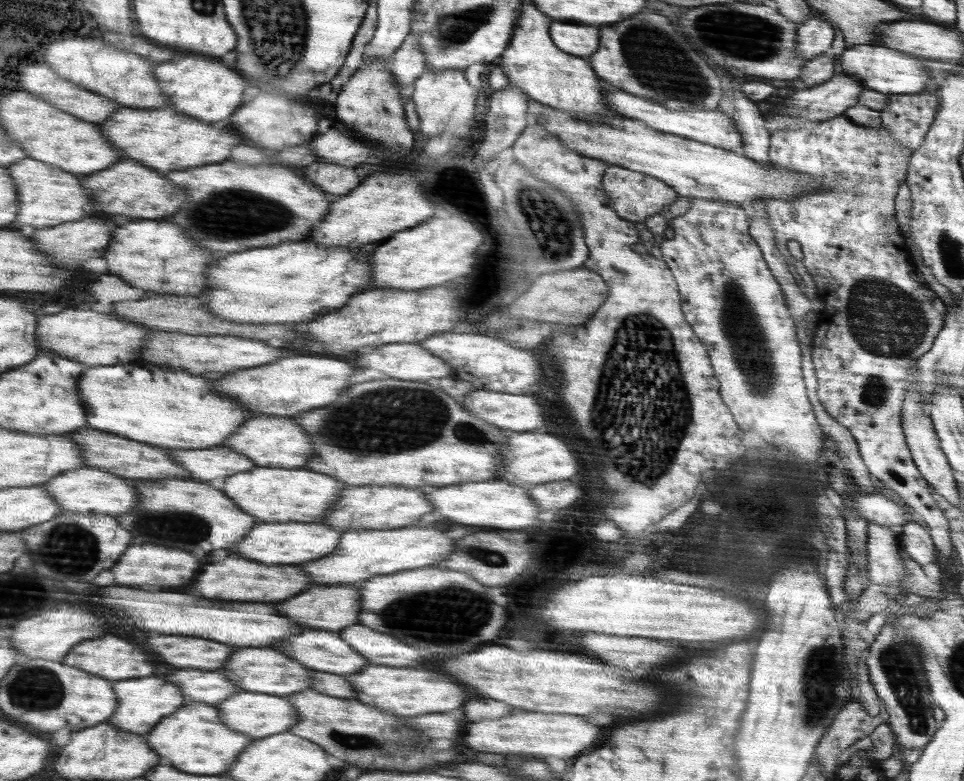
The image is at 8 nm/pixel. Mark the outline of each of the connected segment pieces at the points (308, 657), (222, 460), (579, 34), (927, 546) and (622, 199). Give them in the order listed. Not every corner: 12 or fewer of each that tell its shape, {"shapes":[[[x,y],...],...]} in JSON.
{"shapes":[[[306,630],[272,648],[320,672],[370,666],[338,634]],[[230,448],[178,450],[174,456],[206,482],[254,468]],[[552,24],[552,40],[574,56],[600,48],[596,26]],[[901,525],[903,550],[922,567],[938,552],[928,528]],[[609,165],[602,187],[618,216],[634,224],[678,196],[662,180]]]}

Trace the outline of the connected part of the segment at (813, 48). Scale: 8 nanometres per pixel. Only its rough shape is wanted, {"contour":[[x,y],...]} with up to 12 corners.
{"contour":[[809,16],[798,26],[798,56],[809,62],[831,48],[834,28]]}

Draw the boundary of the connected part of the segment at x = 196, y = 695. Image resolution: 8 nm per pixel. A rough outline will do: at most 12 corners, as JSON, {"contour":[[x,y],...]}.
{"contour":[[180,670],[170,676],[192,700],[220,704],[238,686],[222,672]]}

